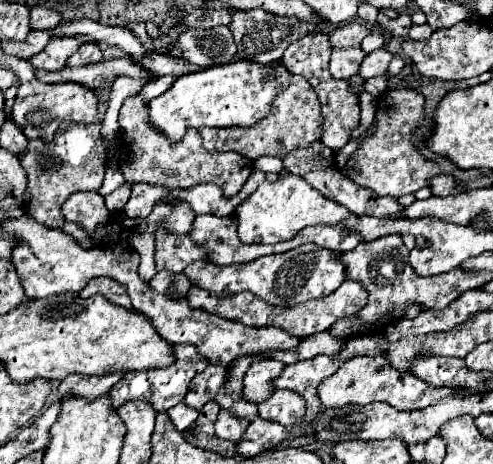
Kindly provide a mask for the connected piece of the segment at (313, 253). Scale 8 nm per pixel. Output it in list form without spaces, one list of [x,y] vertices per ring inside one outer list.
[[[304,244],[290,252],[260,256],[258,260],[246,264],[218,266],[206,260],[198,260],[192,262],[184,270],[184,274],[192,284],[216,294],[238,294],[242,290],[248,290],[252,294],[258,294],[258,298],[266,300],[270,306],[296,306],[310,298],[322,298],[326,294],[332,294],[342,282],[346,282],[346,264],[340,260],[340,256],[342,252],[338,250]]]

